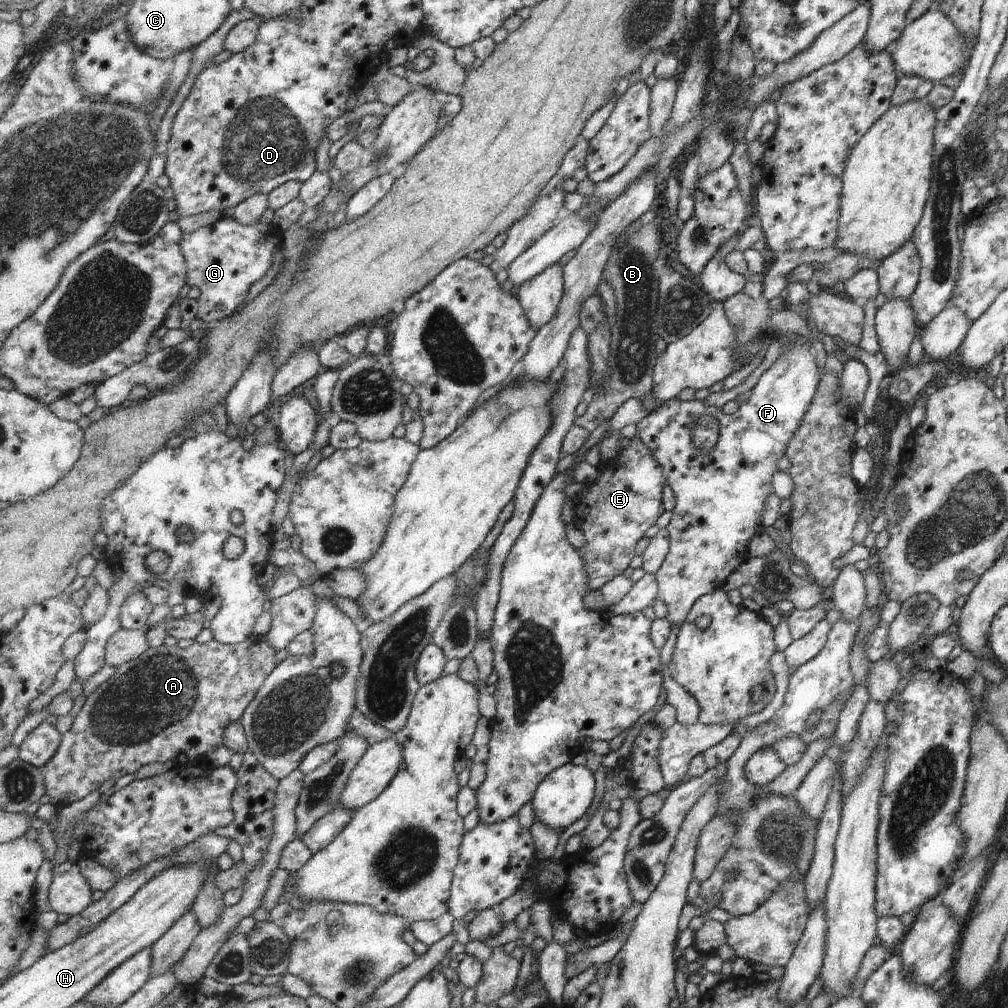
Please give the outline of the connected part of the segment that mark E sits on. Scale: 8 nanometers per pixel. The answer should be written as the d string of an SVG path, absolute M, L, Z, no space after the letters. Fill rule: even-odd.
M637 434L630 440L631 444L621 449L616 457L603 460L596 467L599 478L591 483L593 488L589 494L599 494L598 503L587 504L587 500L575 498L574 523L587 540L585 548L577 552L585 562L587 580L593 591L601 590L617 576L623 576L623 572L631 566L635 558L635 546L665 512L663 490L668 484L665 472L653 452Z

